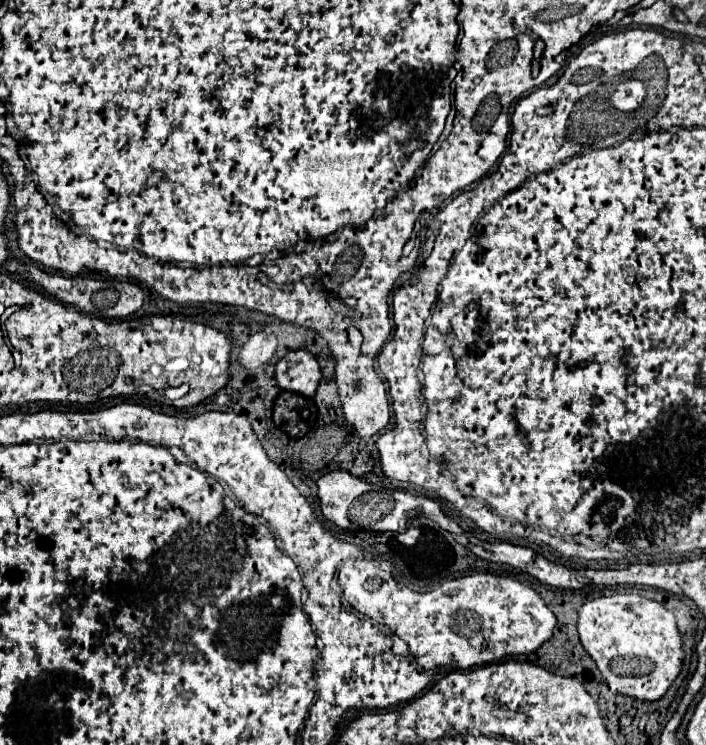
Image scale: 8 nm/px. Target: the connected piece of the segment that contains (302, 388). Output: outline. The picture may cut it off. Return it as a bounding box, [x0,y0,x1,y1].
[275,350,321,396]

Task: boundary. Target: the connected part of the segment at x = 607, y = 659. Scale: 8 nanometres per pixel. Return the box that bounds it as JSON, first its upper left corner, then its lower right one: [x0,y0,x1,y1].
[577,594,683,700]

